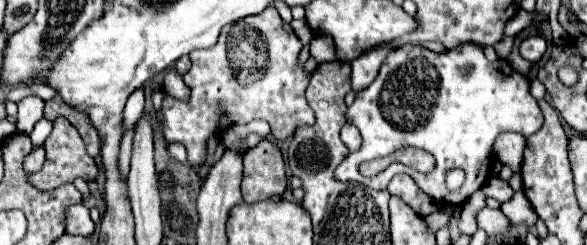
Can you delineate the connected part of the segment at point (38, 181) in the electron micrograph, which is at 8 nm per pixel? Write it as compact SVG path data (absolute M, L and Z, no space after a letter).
M57 118L55 120L53 132L45 140L45 152L47 152L47 160L45 160L43 168L39 172L35 172L35 174L27 174L27 180L35 188L39 188L43 192L59 188L61 184L69 184L75 178L85 178L87 182L93 182L99 176L97 162L93 158L89 158L89 154L85 152L85 146L83 146L83 140L81 140L79 132L65 118Z

